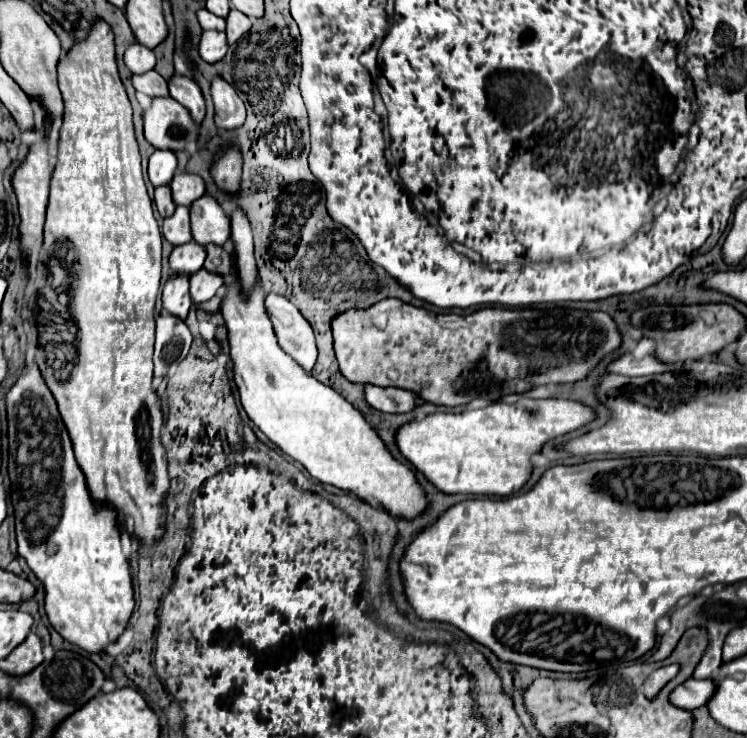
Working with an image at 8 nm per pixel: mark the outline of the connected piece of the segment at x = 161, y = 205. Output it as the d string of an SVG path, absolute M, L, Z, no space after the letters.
M169 186L155 188L155 206L157 206L161 218L169 218L169 216L175 212L175 204L173 204L173 200L171 200Z

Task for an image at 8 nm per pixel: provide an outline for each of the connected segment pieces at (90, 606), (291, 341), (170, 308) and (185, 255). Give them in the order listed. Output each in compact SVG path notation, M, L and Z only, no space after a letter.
M35 364L23 368L5 396L5 408L9 438L7 474L11 482L9 494L15 512L17 554L25 558L27 566L45 588L45 612L51 626L71 644L77 644L87 652L103 652L105 644L115 642L123 634L135 606L131 572L121 548L121 534L117 528L117 512L109 504L95 504L85 474L75 462L73 444L57 410L55 398Z
M267 294L265 308L273 322L279 346L305 370L311 372L317 360L315 336L301 312L283 296Z
M169 276L167 284L163 286L163 312L185 320L189 308L189 276Z
M189 242L185 246L177 246L171 252L169 268L173 274L193 274L203 268L203 260L205 260L205 248Z

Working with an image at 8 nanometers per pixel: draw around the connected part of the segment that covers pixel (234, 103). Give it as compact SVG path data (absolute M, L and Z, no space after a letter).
M215 76L211 82L211 94L217 128L239 128L245 122L245 104L237 90L221 76Z

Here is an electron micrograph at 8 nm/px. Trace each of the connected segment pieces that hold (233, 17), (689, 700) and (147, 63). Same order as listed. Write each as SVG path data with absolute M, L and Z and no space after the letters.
M231 8L229 16L227 16L227 30L225 30L227 32L227 42L229 44L237 42L245 32L249 32L249 28L251 28L249 16L245 16L243 12Z
M685 680L669 694L669 702L677 708L693 710L705 706L705 700L709 700L711 694L713 694L711 680Z
M133 44L125 52L125 64L129 66L129 70L133 74L143 74L143 72L153 70L153 66L155 66L155 54L153 54L153 50L145 48L143 44Z

